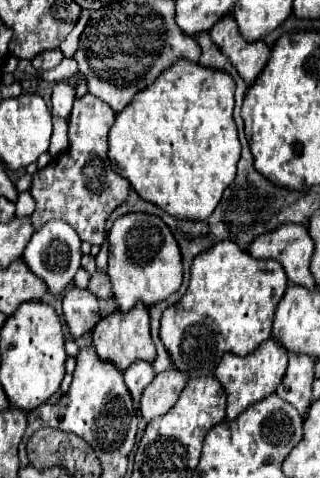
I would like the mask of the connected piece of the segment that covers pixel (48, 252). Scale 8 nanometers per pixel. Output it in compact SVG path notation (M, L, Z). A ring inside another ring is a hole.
M50 220L32 234L22 258L28 264L28 268L32 268L34 274L48 284L48 290L52 294L60 294L72 282L76 270L80 268L82 252L80 252L78 234L74 232L74 228L70 228L62 220Z

